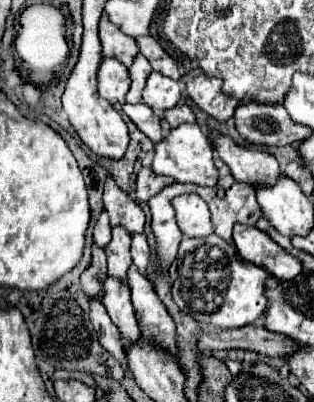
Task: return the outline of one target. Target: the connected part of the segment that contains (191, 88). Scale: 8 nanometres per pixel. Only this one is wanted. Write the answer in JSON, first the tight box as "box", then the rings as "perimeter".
{"box":[183,68,241,122],"perimeter":[[[193,68],[189,74],[185,74],[183,82],[193,102],[219,122],[227,122],[233,116],[235,108],[241,104],[221,92],[221,78],[207,76],[205,72],[201,72],[201,68]]]}

